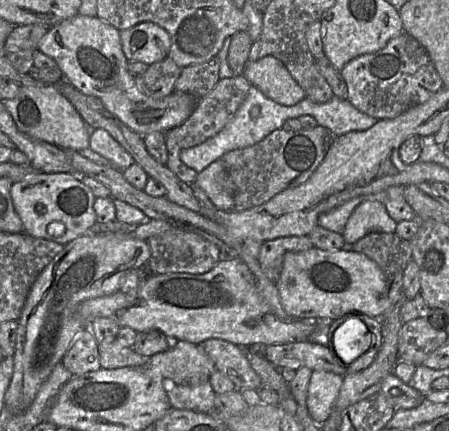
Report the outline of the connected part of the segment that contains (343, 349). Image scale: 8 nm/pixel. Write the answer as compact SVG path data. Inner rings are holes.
M344 316L330 323L327 345L346 365L367 352L371 344L372 333L358 316Z

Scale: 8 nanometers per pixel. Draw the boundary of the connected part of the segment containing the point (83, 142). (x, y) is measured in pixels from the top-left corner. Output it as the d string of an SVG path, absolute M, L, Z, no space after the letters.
M53 85L20 86L18 95L3 103L17 128L30 137L77 152L89 148L91 129L69 100Z

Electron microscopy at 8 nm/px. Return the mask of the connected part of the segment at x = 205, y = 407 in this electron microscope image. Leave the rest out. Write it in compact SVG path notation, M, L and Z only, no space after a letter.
M165 379L163 385L172 408L209 414L216 412L216 394L209 380L196 386L186 386L176 384L171 379Z

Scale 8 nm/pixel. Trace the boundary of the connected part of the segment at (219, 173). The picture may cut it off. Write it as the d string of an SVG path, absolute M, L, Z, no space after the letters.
M216 160L199 172L193 186L201 188L213 206L221 211L233 211L231 185L222 160Z

